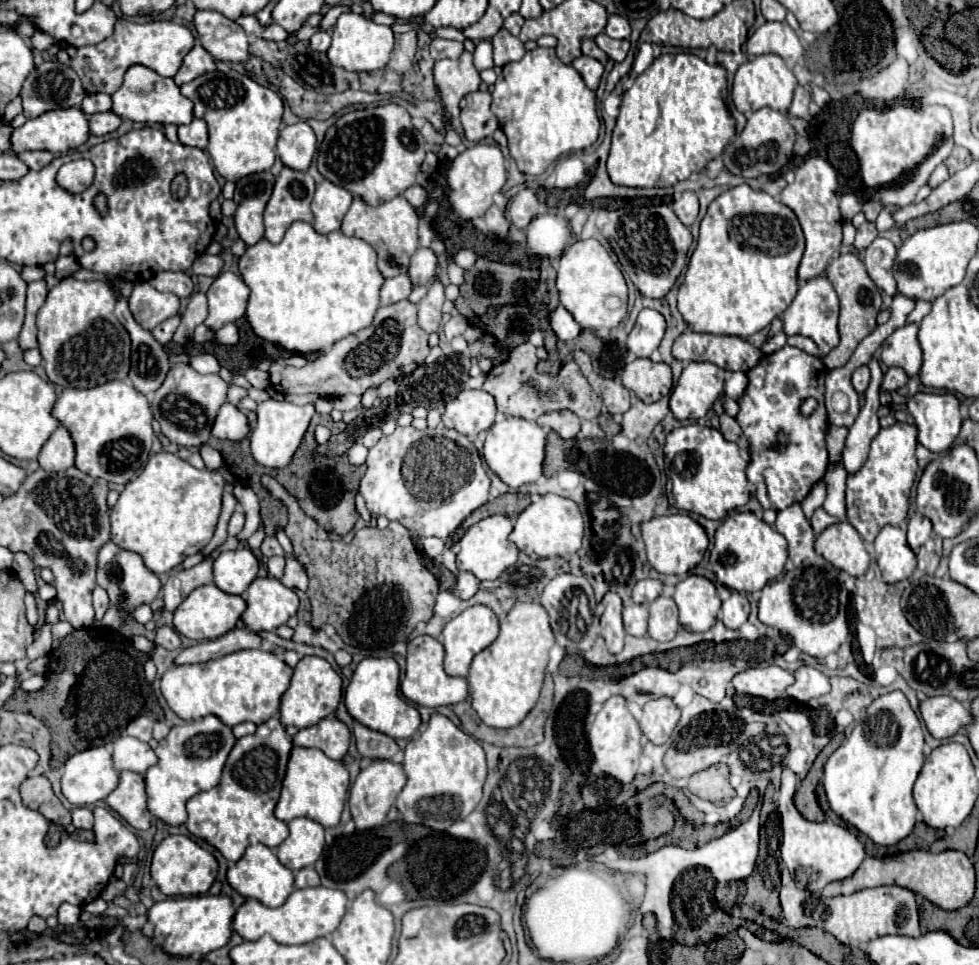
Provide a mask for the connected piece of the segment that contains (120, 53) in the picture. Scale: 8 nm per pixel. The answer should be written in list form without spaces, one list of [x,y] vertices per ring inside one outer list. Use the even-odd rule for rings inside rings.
[[[119,18],[115,22],[115,30],[109,36],[109,48],[97,46],[81,46],[77,48],[77,56],[69,62],[69,66],[79,74],[85,92],[105,92],[113,94],[119,90],[123,82],[123,74],[129,66],[141,64],[155,70],[163,78],[173,78],[183,64],[185,54],[195,46],[195,38],[189,28],[175,24],[171,20],[151,21],[144,24]]]

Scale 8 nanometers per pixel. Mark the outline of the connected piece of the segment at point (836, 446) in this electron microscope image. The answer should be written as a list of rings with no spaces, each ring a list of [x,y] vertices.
[[[829,426],[829,432],[827,432],[827,452],[829,452],[831,464],[841,462],[841,452],[843,452],[843,446],[845,446],[845,436],[847,436],[847,428]]]

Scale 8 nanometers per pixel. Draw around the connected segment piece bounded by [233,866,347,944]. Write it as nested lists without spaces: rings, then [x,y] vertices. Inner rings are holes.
[[[307,866],[295,874],[295,888],[303,888],[303,890],[293,890],[283,906],[267,908],[257,900],[245,900],[233,916],[235,932],[243,940],[257,940],[263,934],[271,934],[279,944],[305,944],[319,936],[329,936],[339,926],[345,914],[347,896],[343,896],[343,892],[339,890],[323,888],[317,884],[319,884],[319,876],[315,868]],[[309,886],[315,886],[315,888],[309,888]]]

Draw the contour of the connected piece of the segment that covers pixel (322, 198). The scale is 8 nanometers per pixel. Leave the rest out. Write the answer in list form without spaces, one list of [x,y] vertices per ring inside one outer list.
[[[323,180],[317,186],[315,198],[311,202],[311,210],[315,214],[313,228],[319,234],[329,234],[329,232],[339,230],[341,220],[345,212],[349,210],[351,202],[353,202],[353,196],[345,188],[339,188],[331,184],[329,180]]]

